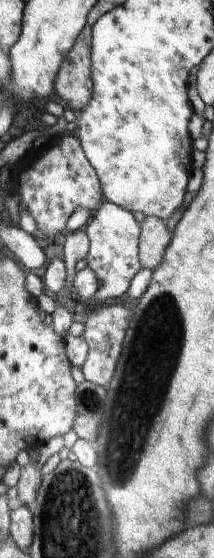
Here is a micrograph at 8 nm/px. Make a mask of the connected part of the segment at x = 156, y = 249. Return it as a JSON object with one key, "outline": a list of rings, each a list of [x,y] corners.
{"outline":[[[146,216],[139,224],[139,260],[142,267],[154,271],[172,238],[166,228],[166,221],[159,217]]]}

